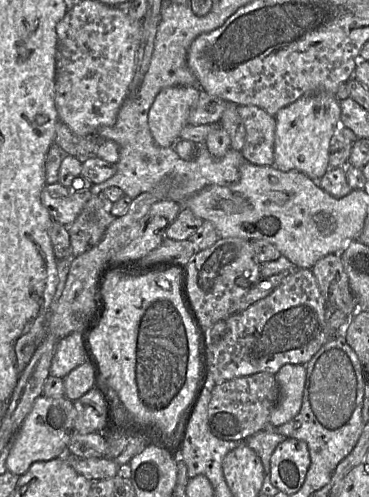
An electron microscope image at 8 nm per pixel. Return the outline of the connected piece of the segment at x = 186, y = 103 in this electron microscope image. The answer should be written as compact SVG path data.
M173 86L159 92L148 113L150 133L159 146L170 147L179 140L200 92L199 87L192 86Z

